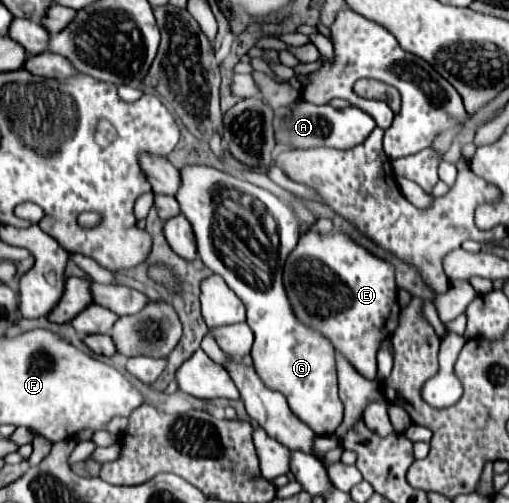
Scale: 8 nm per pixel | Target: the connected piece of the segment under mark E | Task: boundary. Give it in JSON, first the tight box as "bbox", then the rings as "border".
{"bbox":[282,228,400,380],"border":[[[312,228],[288,254],[282,280],[296,318],[326,336],[356,372],[374,380],[376,352],[382,340],[392,336],[400,318],[394,268],[342,232],[318,234]]]}

